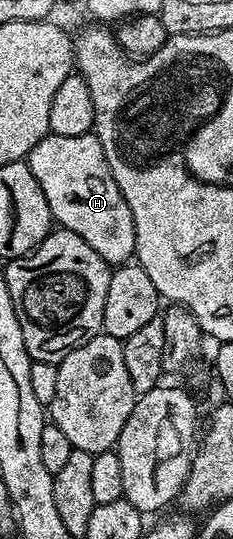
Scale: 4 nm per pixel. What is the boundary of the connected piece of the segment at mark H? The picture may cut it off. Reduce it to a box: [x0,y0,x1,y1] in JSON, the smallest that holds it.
[29,133,134,265]

